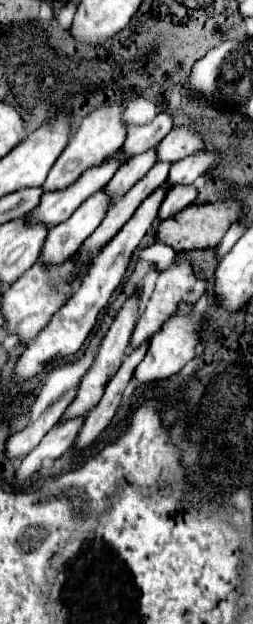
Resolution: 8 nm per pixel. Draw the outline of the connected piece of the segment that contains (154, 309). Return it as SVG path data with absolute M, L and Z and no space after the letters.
M185 260L185 262L181 262L181 264L175 264L175 266L167 268L165 272L161 272L159 278L157 278L157 284L155 284L155 290L153 290L149 302L147 302L147 308L145 308L145 312L141 314L141 318L139 318L139 322L137 322L135 330L133 330L131 344L129 344L131 350L137 350L141 344L151 342L151 338L163 328L163 324L165 324L171 316L175 316L175 312L179 310L179 304L181 304L181 302L193 306L203 294L205 294L205 280L199 278L199 276L193 272L193 266L191 266L189 260Z

